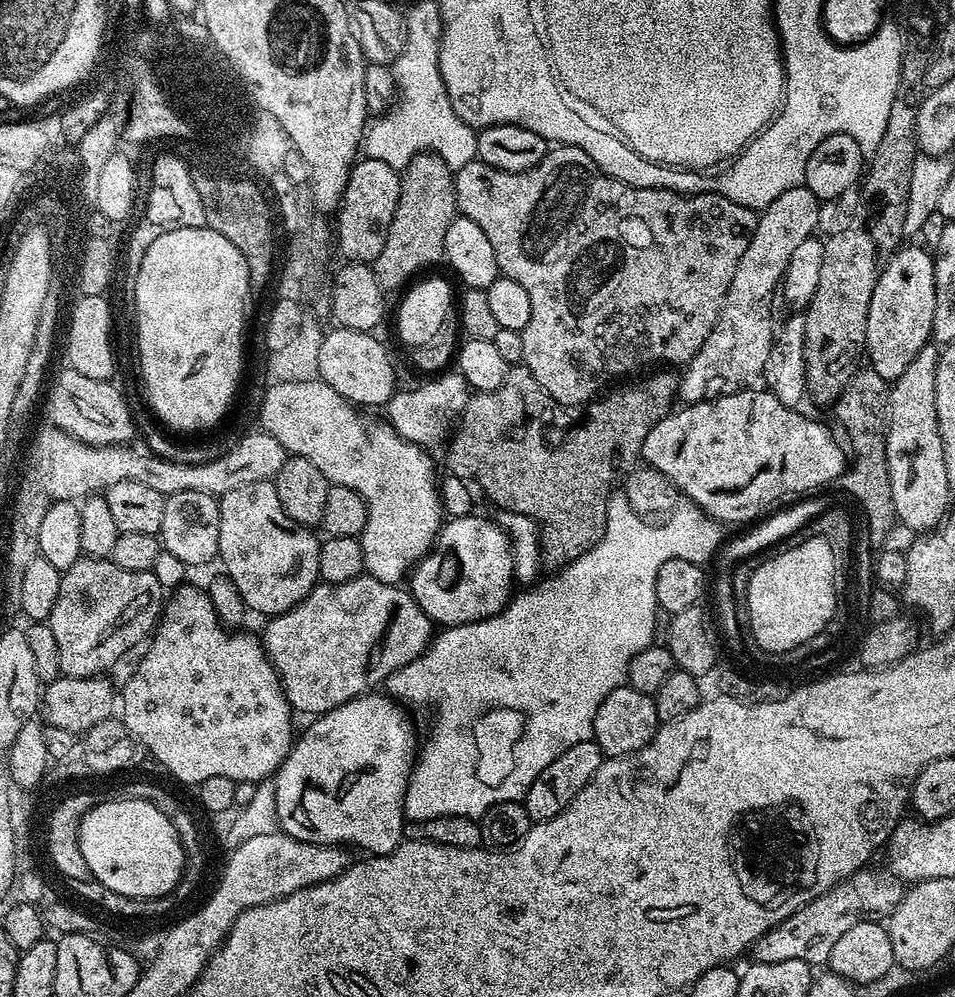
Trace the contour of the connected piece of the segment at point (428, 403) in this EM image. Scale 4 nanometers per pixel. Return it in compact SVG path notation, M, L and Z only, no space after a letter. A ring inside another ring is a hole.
M448 370L437 375L429 384L420 384L417 388L408 388L393 392L391 400L386 405L387 423L404 440L411 444L429 446L428 444L443 445L451 437L460 415L468 404L470 389L459 371ZM452 371L452 372L450 372Z

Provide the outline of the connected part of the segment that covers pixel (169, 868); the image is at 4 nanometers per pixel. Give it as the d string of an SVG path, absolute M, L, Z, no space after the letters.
M127 798L128 800L108 800L105 804L100 802L93 803L91 810L80 819L80 849L82 850L82 858L86 858L86 866L90 873L91 879L97 880L103 886L108 886L111 890L117 891L118 894L155 898L168 895L176 883L180 880L185 865L185 853L182 844L180 843L179 835L174 826L166 818L166 814L162 814L162 810L158 810L150 802L145 800L137 800L135 798Z

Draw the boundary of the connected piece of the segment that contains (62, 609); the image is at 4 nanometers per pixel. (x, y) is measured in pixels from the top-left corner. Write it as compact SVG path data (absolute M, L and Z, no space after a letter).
M84 556L63 569L58 602L46 621L58 642L61 673L79 677L107 673L125 650L156 628L165 603L166 589L152 572L122 570L111 558Z

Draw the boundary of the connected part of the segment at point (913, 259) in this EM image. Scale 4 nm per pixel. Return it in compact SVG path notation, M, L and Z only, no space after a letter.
M908 242L897 248L881 267L870 298L870 314L866 318L867 363L889 382L895 382L902 370L906 370L925 344L932 340L936 262L927 247L914 243Z

